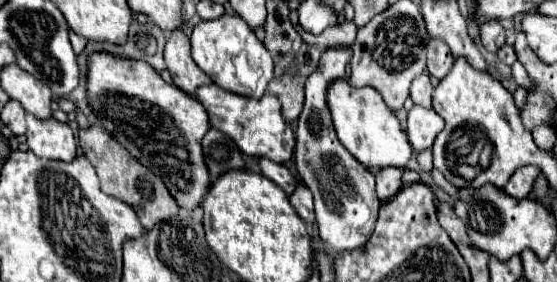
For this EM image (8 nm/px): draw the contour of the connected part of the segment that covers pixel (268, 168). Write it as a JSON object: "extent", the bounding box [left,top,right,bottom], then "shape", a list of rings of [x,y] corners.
{"extent":[259,158,295,196],"shape":[[[259,158],[259,168],[261,168],[261,174],[273,180],[287,196],[295,190],[295,176],[283,164],[277,164],[269,158]]]}

